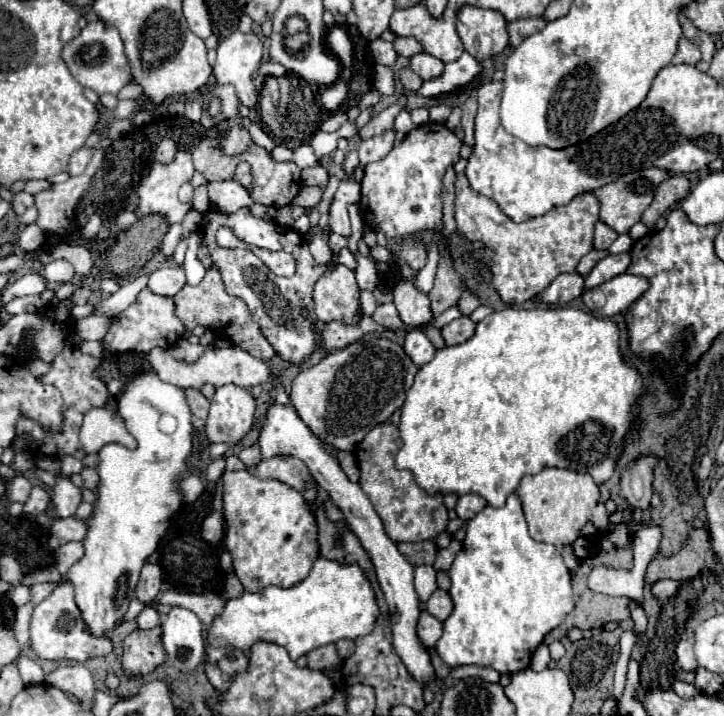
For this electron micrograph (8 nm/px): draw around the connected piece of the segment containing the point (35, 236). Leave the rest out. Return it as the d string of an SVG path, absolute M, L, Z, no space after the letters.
M37 224L27 225L19 231L18 246L25 252L33 252L45 243L45 234Z

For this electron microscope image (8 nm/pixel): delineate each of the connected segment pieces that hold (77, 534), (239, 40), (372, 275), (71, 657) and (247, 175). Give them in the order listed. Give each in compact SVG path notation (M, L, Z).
M75 517L55 519L53 527L49 529L49 547L59 549L61 545L65 545L69 541L83 541L85 533L87 533L85 521L79 521Z
M233 31L217 47L217 61L213 75L219 85L231 83L243 105L257 105L257 91L253 87L253 73L259 69L263 45L255 33Z
M355 251L355 259L357 259L357 269L355 269L355 275L357 275L357 283L359 287L375 287L377 285L377 269L375 269L375 263L361 255L359 251Z
M63 581L33 611L33 619L31 619L31 647L33 647L35 655L41 657L41 659L85 663L87 659L113 653L113 639L111 639L111 633L101 635L101 637L91 635L89 627L83 623L79 607L75 605L75 593L73 593L71 583Z
M239 161L237 167L235 167L235 177L233 177L233 181L237 181L241 187L245 187L247 191L251 191L251 179L253 179L253 175L251 175L249 163Z

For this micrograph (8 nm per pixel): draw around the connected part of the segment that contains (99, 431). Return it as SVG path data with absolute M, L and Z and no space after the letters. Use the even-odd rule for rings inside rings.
M91 409L81 425L79 439L85 453L99 453L99 447L107 443L121 443L129 449L135 447L135 439L127 433L123 419L113 409Z

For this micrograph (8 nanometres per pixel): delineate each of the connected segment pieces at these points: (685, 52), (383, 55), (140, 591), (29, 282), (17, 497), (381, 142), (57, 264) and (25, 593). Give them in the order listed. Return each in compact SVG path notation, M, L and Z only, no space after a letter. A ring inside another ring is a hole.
M681 39L679 41L679 49L677 49L677 53L675 53L675 57L673 57L673 63L675 65L679 65L679 63L687 63L687 65L697 65L701 61L701 51L699 51L699 47L695 47L689 39Z
M383 39L371 43L371 55L373 55L375 63L387 65L387 67L391 67L395 63L395 59L397 59L397 53L393 49L393 43L387 43Z
M145 563L143 569L141 569L141 579L139 579L139 585L135 589L135 595L141 603L145 605L151 605L157 595L159 595L159 589L161 589L161 569L159 565L151 565L151 563Z
M27 273L25 277L19 277L15 283L11 283L3 295L1 295L1 303L7 305L11 299L15 297L25 297L25 295L41 295L47 289L47 283L43 277L35 275L35 273Z
M15 477L9 485L9 501L25 503L31 493L31 483L25 477Z
M393 129L385 131L383 135L377 135L377 137L371 137L367 141L361 141L361 145L359 145L361 167L365 167L367 163L383 159L391 151L393 141L395 141L395 131Z
M55 259L51 263L45 265L43 269L43 277L47 279L47 283L51 285L61 285L61 283L69 283L73 279L75 271L73 271L73 265L65 259Z
M25 585L15 587L15 591L11 593L11 601L13 601L13 605L15 605L15 607L25 605L25 603L29 601L29 587L25 587Z

